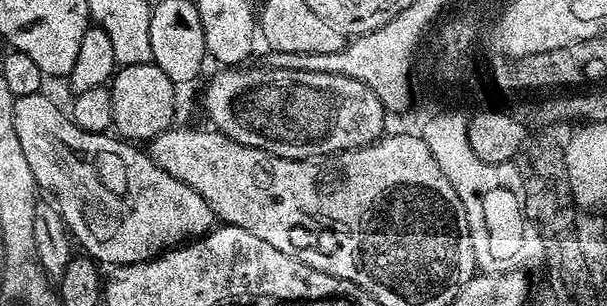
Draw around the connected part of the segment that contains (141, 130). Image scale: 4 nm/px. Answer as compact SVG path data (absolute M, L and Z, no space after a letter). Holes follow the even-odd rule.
M152 63L147 65L122 65L114 72L109 85L113 129L130 143L145 143L158 137L174 124L173 108L177 93L173 81ZM177 92L177 93L176 93ZM121 132L121 133L120 133ZM142 141L142 142L141 142Z

